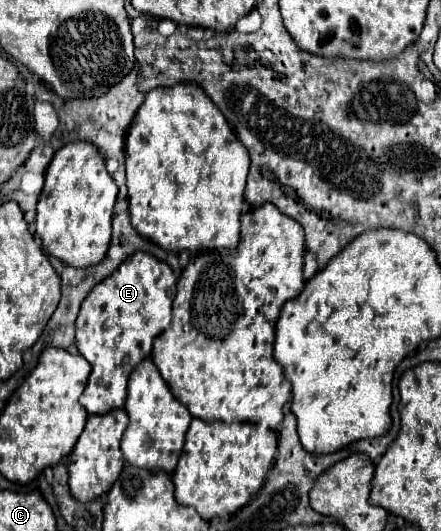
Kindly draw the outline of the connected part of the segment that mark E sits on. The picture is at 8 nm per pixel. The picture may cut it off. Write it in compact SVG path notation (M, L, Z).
M141 251L87 295L77 319L77 349L91 363L91 375L79 399L87 413L123 407L129 373L149 357L155 337L171 327L175 285L177 277L171 267Z

